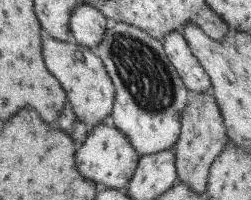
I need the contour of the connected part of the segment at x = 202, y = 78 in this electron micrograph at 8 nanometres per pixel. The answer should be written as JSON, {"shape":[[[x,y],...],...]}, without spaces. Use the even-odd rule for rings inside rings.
{"shape":[[[172,30],[166,34],[162,45],[172,65],[178,71],[179,77],[182,78],[183,84],[191,94],[199,94],[199,92],[203,93],[205,90],[209,90],[209,86],[211,86],[209,78],[189,49],[181,31]]]}

